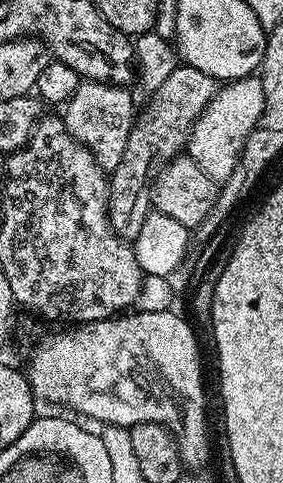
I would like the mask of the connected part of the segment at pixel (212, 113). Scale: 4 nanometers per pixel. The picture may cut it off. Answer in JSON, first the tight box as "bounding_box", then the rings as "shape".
{"bounding_box":[186,76,265,181],"shape":[[[247,76],[220,84],[213,99],[207,104],[205,111],[201,111],[201,115],[187,134],[186,156],[191,157],[193,163],[197,163],[197,167],[201,167],[201,171],[205,171],[211,181],[227,181],[229,175],[239,166],[241,151],[249,135],[263,118],[264,107],[265,93],[258,76]]]}

